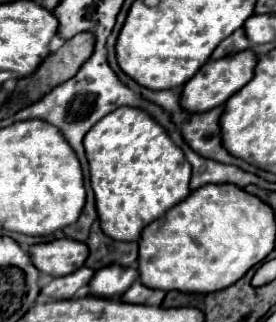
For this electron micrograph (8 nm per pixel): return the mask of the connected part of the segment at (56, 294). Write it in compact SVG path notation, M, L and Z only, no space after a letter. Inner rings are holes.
M82 266L80 270L76 270L76 272L68 274L68 276L54 278L48 286L42 288L40 294L48 296L48 298L52 298L52 300L68 300L68 298L74 298L80 288L84 290L84 288L88 286L92 274L94 274L94 270Z

